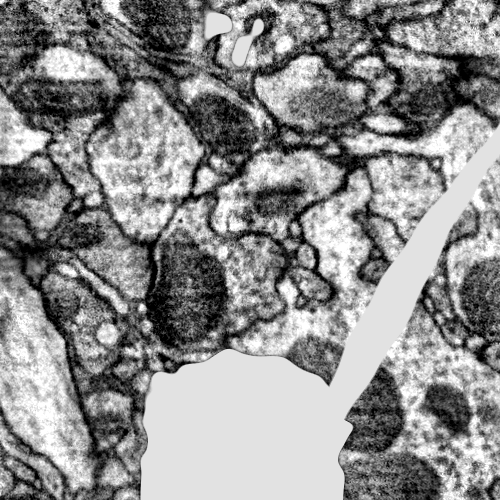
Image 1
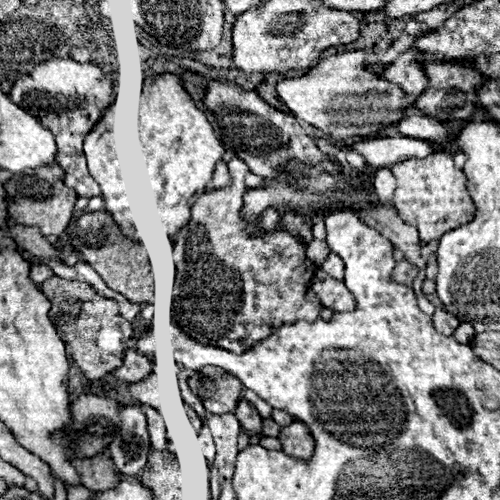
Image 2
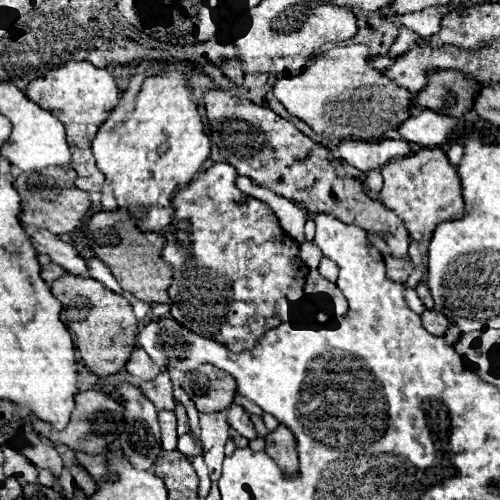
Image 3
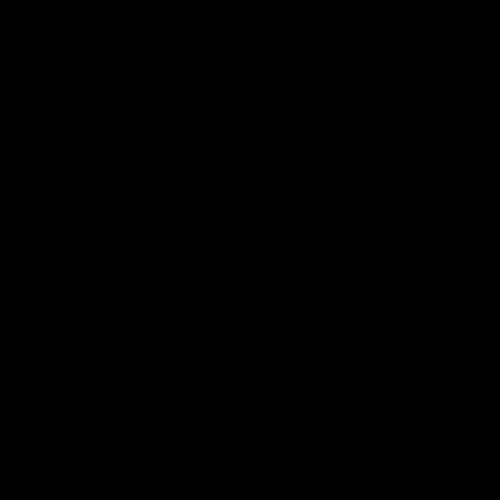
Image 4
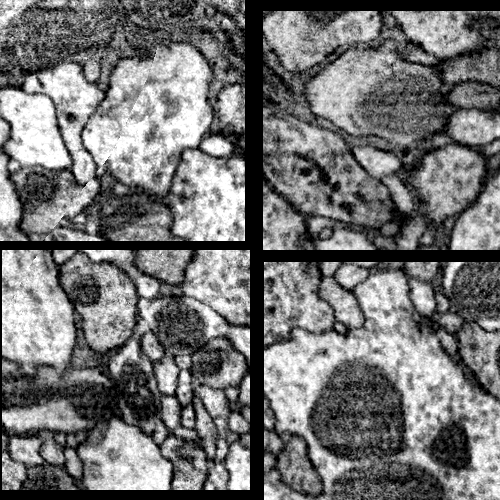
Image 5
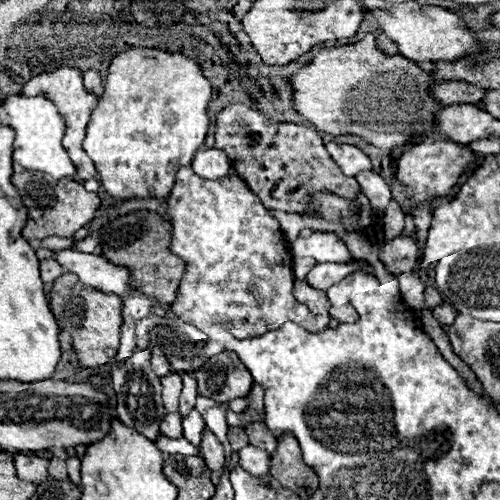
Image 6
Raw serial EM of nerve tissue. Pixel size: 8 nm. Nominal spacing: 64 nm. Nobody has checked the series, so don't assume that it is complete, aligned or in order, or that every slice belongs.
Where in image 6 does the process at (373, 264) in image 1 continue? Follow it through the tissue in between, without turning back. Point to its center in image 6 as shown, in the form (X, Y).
(402, 255)

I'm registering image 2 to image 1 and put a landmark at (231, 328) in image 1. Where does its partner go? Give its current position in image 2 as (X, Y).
(252, 334)

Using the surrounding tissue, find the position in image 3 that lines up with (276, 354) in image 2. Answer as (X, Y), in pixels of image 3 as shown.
(269, 355)

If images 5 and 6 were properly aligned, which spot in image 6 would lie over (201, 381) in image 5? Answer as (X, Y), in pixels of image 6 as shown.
(205, 396)

